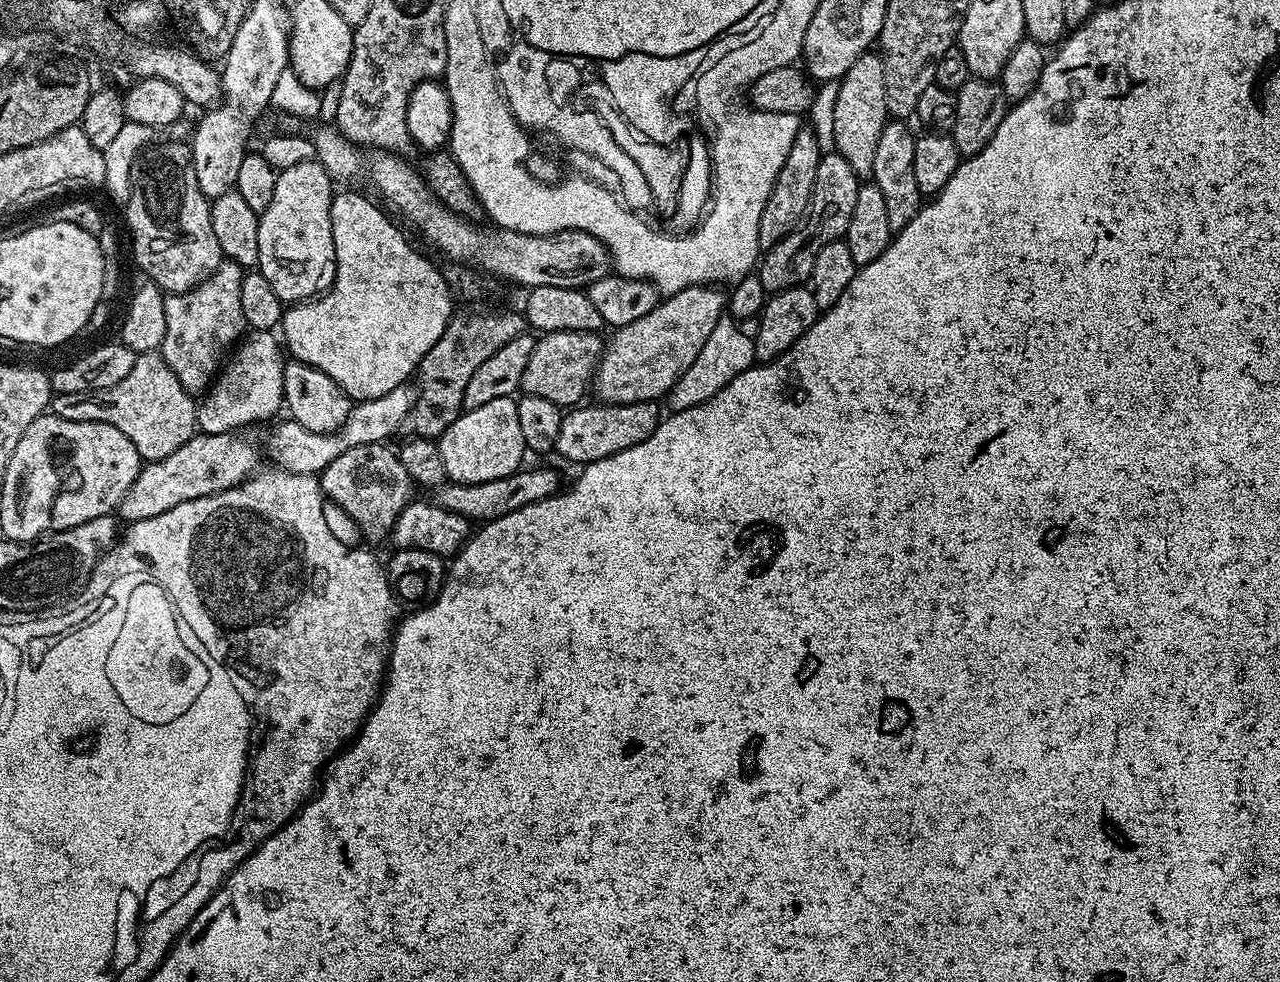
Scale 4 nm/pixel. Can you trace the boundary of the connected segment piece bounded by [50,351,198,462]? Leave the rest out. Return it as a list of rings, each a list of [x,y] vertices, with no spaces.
[[[159,351],[141,352],[134,362],[134,370],[118,382],[118,386],[110,386],[106,390],[90,390],[86,394],[62,394],[55,393],[50,405],[51,415],[58,418],[66,418],[70,422],[90,422],[97,420],[103,424],[114,426],[134,442],[141,461],[157,462],[170,458],[176,450],[186,442],[190,442],[197,435],[196,410],[198,404],[193,393],[187,392],[176,377],[174,370],[170,368]]]

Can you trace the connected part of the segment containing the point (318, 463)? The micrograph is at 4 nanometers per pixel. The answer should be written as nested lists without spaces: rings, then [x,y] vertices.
[[[405,382],[394,386],[388,394],[373,400],[361,400],[353,403],[346,419],[334,432],[311,432],[298,421],[285,419],[285,424],[276,432],[276,456],[281,460],[287,473],[297,476],[316,476],[323,472],[338,454],[363,444],[378,444],[386,440],[392,430],[407,421],[410,410],[415,406],[418,397],[417,389],[411,388],[411,383]]]

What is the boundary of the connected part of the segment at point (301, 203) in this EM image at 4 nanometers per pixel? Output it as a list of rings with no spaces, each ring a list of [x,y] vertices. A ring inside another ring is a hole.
[[[316,158],[279,171],[270,204],[259,215],[258,270],[281,302],[311,301],[336,251],[332,237],[333,177]],[[312,296],[312,297],[311,297]]]

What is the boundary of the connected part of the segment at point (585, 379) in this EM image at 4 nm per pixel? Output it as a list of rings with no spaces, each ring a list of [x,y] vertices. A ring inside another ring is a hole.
[[[592,330],[543,333],[535,341],[530,360],[526,362],[520,388],[529,396],[550,398],[550,402],[561,406],[579,405],[585,399],[584,391],[593,383],[606,351],[605,341],[603,343],[596,336],[599,335]]]

